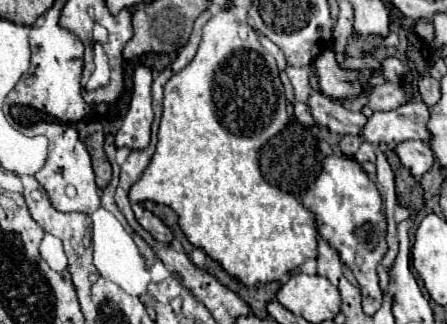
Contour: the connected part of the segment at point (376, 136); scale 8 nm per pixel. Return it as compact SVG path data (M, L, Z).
M423 101L407 103L395 111L373 113L361 131L361 139L375 145L387 143L389 147L411 139L429 141L431 133L427 131L427 121L429 113Z

